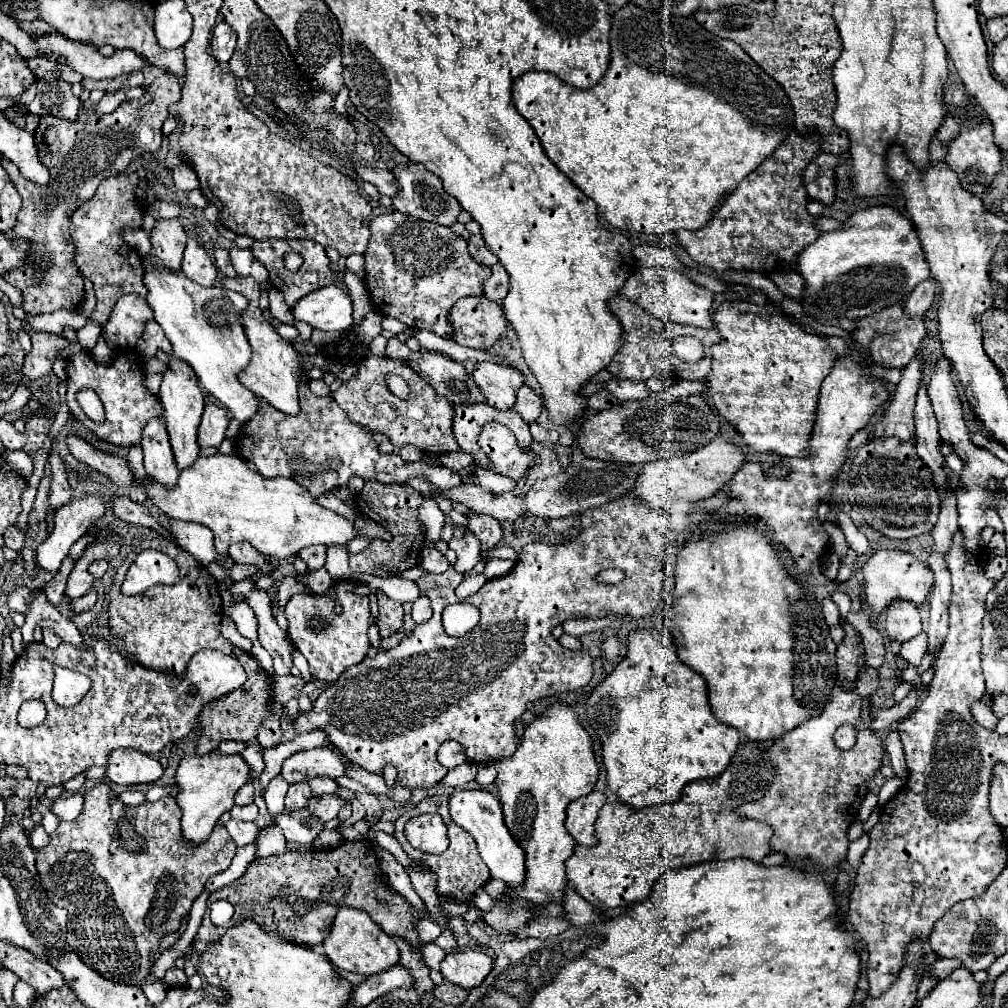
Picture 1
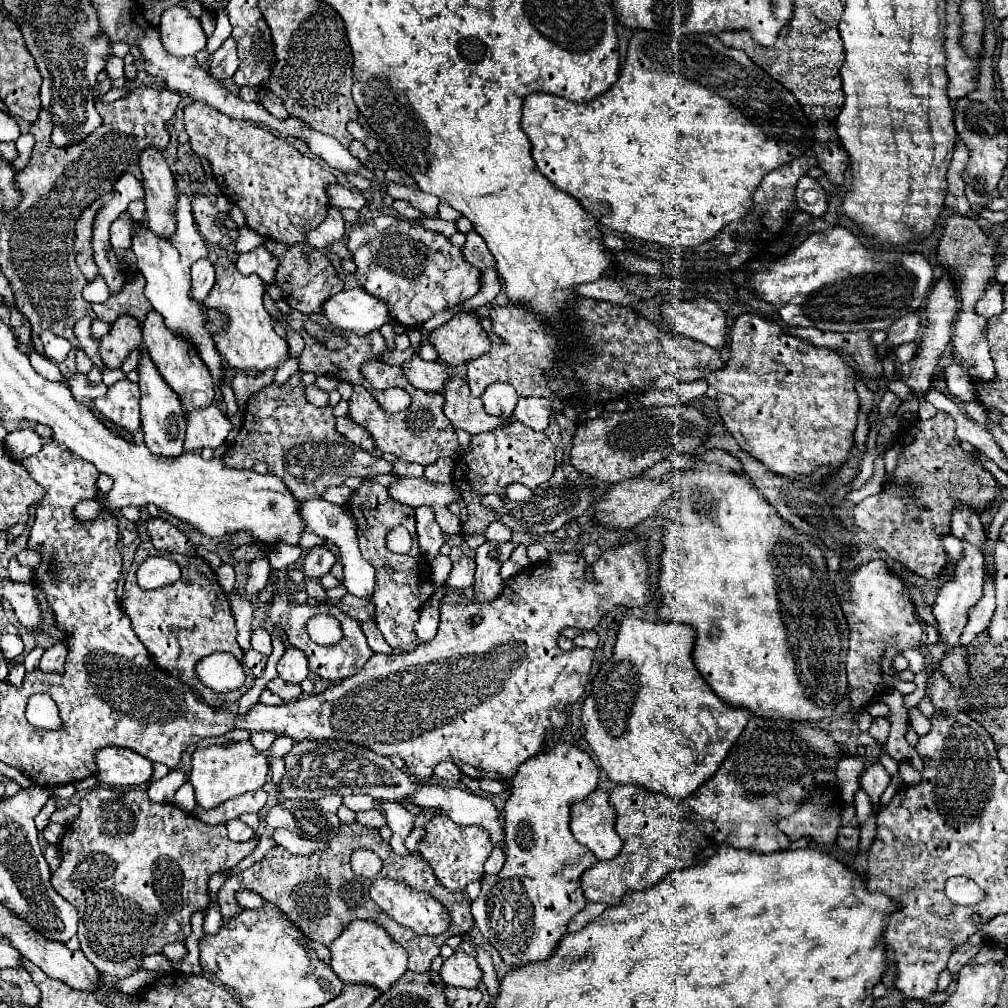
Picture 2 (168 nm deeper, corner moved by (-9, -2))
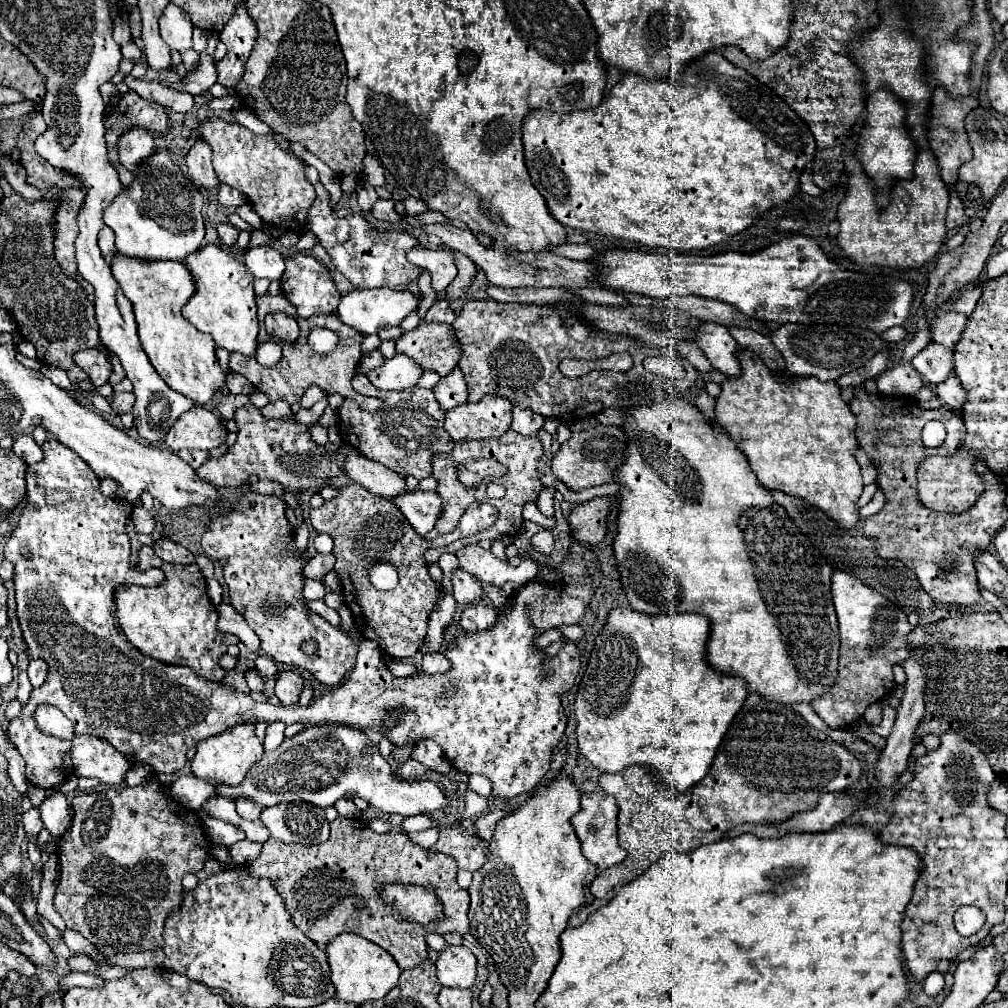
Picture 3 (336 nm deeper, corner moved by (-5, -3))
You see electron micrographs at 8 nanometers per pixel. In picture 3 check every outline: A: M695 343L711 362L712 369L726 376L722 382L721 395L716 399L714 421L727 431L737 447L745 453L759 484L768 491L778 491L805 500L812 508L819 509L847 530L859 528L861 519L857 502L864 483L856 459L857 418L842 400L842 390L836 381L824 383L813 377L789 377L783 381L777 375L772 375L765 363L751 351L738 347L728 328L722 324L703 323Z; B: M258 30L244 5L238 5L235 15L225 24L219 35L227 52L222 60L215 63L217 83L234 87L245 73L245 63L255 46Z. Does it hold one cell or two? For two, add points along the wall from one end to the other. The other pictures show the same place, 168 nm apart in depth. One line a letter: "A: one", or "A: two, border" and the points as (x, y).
A: two, border (738, 347), (737, 357), (741, 365), (741, 373), (734, 378), (726, 379)
B: one

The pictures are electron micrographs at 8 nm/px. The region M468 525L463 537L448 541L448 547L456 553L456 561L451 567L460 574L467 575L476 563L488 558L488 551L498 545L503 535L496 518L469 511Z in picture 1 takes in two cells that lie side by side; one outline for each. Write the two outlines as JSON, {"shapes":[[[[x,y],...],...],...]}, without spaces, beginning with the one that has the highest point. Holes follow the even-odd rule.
{"shapes":[[[[469,511],[467,531],[478,538],[481,546],[481,559],[488,558],[488,551],[498,545],[503,535],[502,527],[496,518]]],[[[467,530],[460,539],[448,541],[448,547],[456,553],[456,561],[451,567],[460,574],[467,575],[481,560],[480,541]]]]}

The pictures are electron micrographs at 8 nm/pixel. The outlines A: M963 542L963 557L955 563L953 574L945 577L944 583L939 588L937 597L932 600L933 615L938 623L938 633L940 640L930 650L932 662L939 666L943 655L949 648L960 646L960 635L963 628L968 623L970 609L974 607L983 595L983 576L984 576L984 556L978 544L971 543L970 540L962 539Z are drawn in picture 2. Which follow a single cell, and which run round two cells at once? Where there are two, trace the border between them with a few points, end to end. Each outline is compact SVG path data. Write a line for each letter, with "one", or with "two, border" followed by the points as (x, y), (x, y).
A: one

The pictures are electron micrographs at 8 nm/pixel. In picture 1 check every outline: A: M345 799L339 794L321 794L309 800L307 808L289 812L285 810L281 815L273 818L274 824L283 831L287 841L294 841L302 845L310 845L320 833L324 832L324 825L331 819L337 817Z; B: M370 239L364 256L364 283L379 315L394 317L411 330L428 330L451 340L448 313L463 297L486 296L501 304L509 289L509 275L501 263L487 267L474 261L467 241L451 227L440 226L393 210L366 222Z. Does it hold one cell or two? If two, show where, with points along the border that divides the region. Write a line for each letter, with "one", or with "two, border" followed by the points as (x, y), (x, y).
A: two, border (306, 808), (316, 816), (325, 823)
B: two, border (490, 267), (490, 273), (482, 287), (482, 294)

